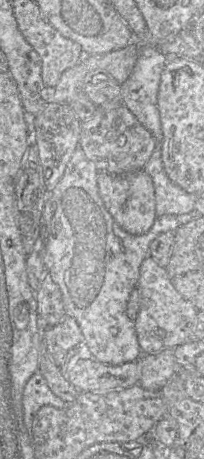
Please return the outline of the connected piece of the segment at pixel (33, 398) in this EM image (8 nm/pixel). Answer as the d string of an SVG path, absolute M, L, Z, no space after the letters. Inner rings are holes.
M35 373L27 381L22 395L23 421L30 431L35 413L44 406L64 408L69 404L57 397L40 373Z

